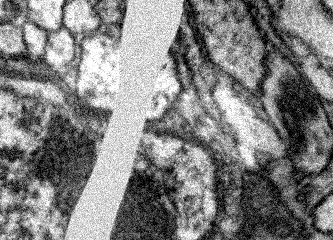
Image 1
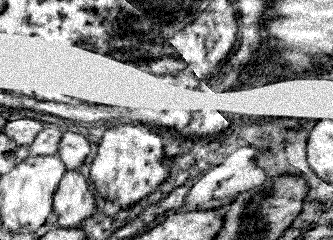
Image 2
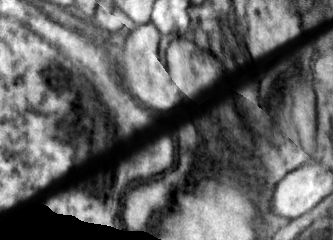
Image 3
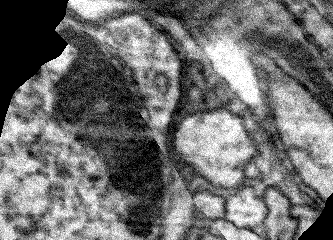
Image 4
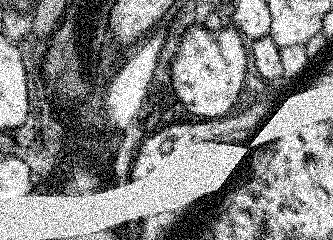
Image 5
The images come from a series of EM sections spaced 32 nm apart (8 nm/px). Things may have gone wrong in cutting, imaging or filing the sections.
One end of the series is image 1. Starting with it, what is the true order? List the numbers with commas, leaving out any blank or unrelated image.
1, 2, 3, 4, 5

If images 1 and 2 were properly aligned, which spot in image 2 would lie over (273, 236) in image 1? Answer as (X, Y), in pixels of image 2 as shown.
(296, 49)

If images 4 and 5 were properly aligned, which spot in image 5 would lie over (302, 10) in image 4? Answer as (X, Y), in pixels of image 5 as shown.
(38, 39)

